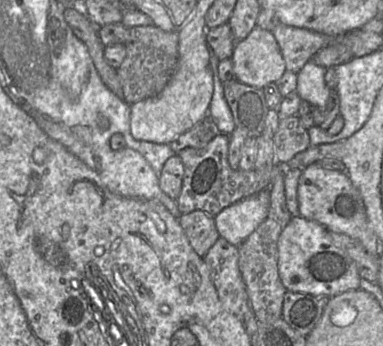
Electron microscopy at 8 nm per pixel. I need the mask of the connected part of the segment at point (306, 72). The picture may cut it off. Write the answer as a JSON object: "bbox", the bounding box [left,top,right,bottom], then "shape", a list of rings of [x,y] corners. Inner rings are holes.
{"bbox":[296,59,340,131],"shape":[[[313,59],[309,60],[297,74],[296,91],[302,100],[317,107],[324,114],[320,127],[327,131],[334,119],[340,114],[340,100],[336,89],[329,89],[325,84],[327,68],[318,65]],[[329,100],[332,100],[332,110],[328,110]]]}

